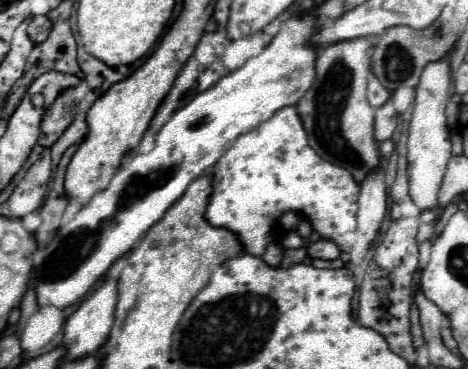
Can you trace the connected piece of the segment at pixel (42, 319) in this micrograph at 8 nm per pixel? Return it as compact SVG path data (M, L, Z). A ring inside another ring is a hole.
M39 307L35 315L27 321L25 331L21 333L21 349L23 351L37 351L45 347L59 331L63 329L63 309L59 307Z

